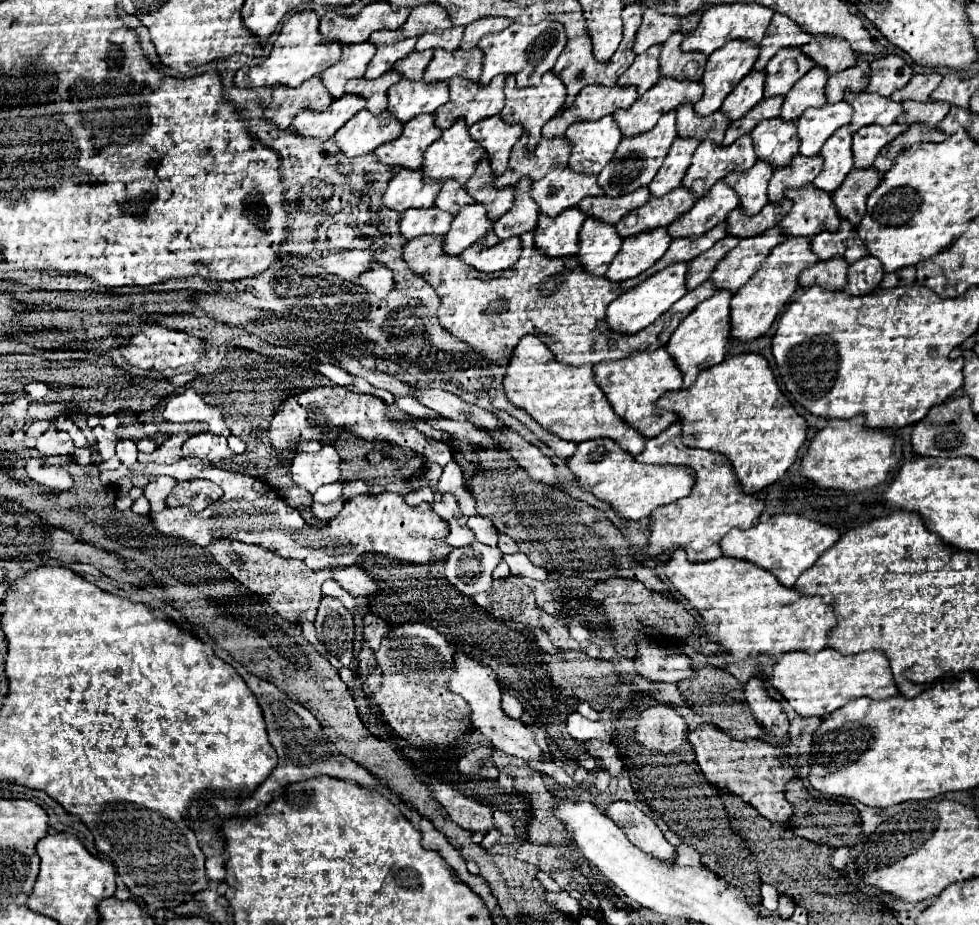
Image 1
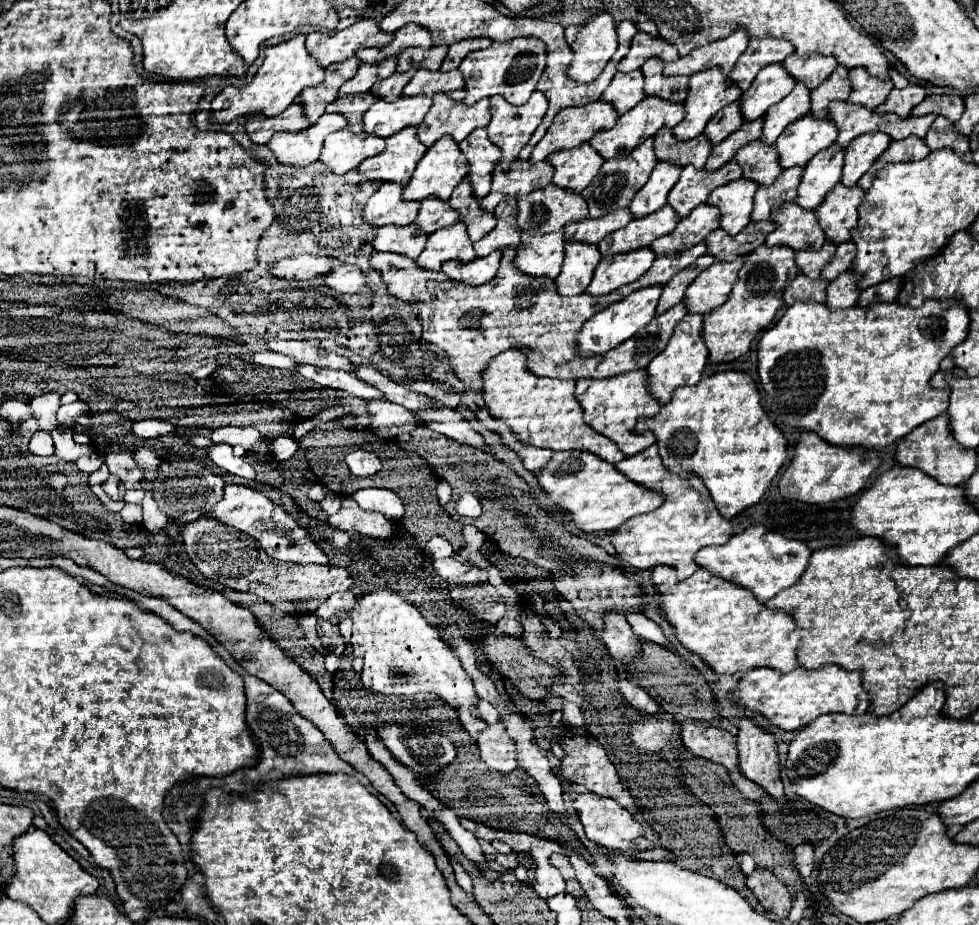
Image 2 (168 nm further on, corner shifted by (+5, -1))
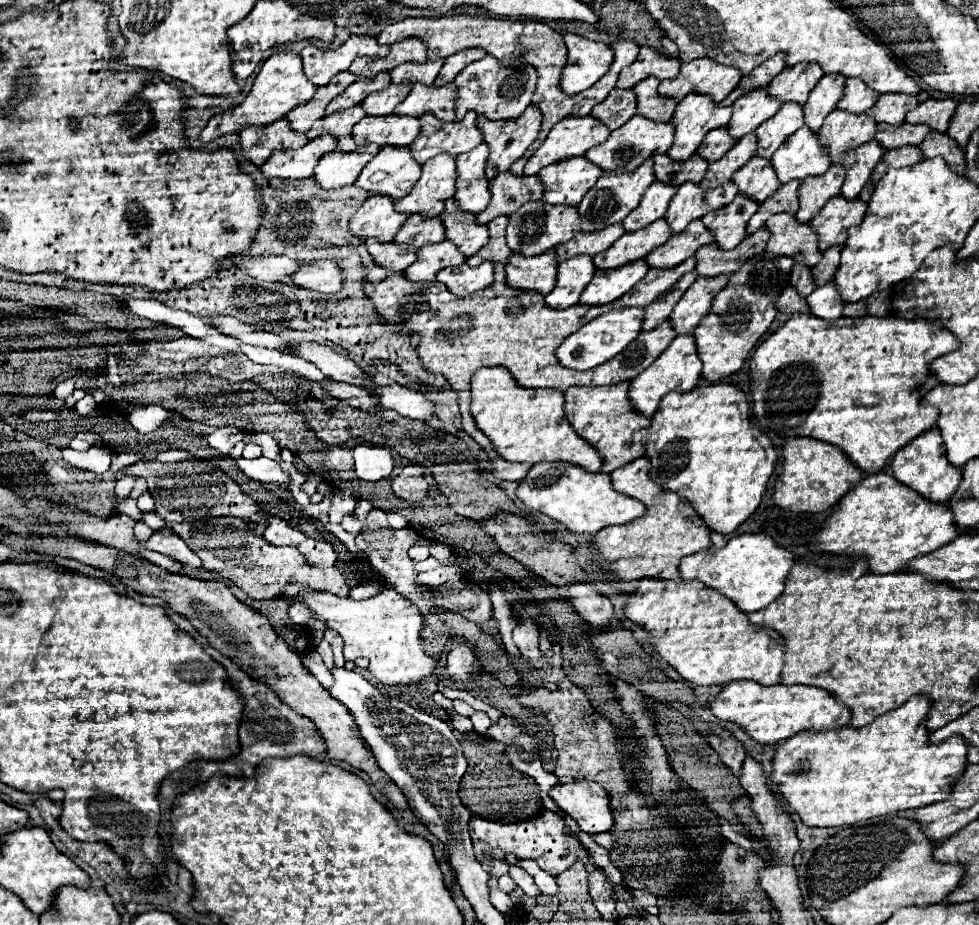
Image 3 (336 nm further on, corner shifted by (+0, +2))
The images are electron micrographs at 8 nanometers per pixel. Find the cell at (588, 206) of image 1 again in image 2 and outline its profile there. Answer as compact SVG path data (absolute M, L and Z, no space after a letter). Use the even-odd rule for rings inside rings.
M621 209L597 219L581 219L565 225L565 239L567 241L585 241L585 243L599 243L605 235L625 227L633 219L629 209Z

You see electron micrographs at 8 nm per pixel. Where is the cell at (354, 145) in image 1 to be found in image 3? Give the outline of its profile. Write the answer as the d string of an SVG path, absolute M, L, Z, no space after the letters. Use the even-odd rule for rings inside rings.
M366 144L362 152L330 152L322 156L318 168L314 168L314 180L320 188L332 190L350 186L360 176L362 168L380 152L376 144Z

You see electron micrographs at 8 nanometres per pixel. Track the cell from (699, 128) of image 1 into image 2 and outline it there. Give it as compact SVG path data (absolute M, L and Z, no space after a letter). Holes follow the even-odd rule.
M661 127L661 131L655 135L655 155L661 161L703 167L713 149L713 143L705 137L707 135L703 133L697 139L679 141L669 127Z

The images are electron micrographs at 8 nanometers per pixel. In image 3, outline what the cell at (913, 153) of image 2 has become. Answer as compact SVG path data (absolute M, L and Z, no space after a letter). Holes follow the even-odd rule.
M910 146L894 148L894 150L890 150L882 156L882 162L890 168L906 168L906 166L912 166L920 160L922 160L922 152L920 152L918 146L914 146L914 148L910 148Z

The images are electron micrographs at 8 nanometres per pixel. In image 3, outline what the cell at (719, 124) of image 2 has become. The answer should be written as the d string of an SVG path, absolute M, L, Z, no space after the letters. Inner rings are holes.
M716 128L714 132L706 134L706 140L700 144L698 148L698 156L702 156L708 162L716 162L720 160L730 148L734 146L734 140L730 140L730 134L726 132L726 128Z

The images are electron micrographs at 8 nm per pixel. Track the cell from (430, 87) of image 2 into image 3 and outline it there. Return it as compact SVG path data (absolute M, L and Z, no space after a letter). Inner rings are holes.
M414 84L408 98L394 108L396 116L414 116L432 114L444 122L454 120L454 84L446 84L442 88Z

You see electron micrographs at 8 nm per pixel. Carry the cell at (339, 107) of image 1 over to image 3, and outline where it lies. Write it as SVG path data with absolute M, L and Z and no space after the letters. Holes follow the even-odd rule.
M320 136L318 140L308 142L300 150L294 152L276 152L262 164L262 174L266 180L304 180L310 178L318 160L326 152L336 150L336 140L330 140L330 136Z

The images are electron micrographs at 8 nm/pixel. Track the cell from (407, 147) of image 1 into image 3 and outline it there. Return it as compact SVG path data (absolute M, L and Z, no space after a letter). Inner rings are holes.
M382 148L362 170L356 186L366 190L370 196L380 194L392 200L400 200L410 194L422 166L410 160L408 148Z

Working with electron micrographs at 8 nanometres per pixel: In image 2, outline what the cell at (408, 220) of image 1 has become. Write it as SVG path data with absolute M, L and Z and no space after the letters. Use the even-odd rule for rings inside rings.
M385 225L377 231L373 239L373 249L375 251L393 251L393 253L403 253L411 259L417 259L421 251L425 249L427 235L417 227L417 225Z

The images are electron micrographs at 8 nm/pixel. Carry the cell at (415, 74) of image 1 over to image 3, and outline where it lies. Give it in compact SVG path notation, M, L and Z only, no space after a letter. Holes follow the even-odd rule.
M390 84L386 90L366 96L366 100L362 100L362 108L368 116L388 116L408 96L410 88L412 84Z

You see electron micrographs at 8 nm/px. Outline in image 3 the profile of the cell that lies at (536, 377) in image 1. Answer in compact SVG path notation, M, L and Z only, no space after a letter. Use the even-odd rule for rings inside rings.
M482 368L470 380L470 414L476 426L490 438L500 458L506 462L568 462L588 472L598 472L602 460L562 416L562 392L526 390L514 384L504 368Z

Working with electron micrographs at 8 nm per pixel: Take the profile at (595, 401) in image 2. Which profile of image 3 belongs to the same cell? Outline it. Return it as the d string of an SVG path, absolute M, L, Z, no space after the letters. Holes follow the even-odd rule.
M616 384L616 386L594 386L594 388L570 388L564 392L564 414L570 426L582 436L590 446L594 446L604 464L600 472L612 474L616 468L626 466L628 462L642 456L642 444L632 440L632 434L636 430L648 428L650 420L642 414L638 414L630 400L628 400L628 384Z

